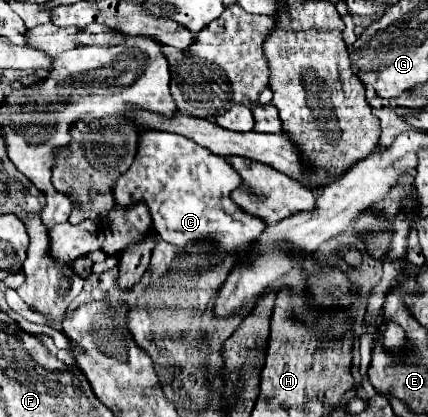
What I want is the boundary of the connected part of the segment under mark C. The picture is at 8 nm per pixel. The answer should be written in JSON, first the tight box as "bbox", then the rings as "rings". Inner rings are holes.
{"bbox":[111,129,267,269],"rings":[[[141,129],[135,159],[131,167],[111,185],[111,191],[115,205],[123,209],[145,203],[151,213],[155,233],[163,241],[201,255],[203,269],[215,269],[227,259],[233,259],[233,265],[243,263],[251,253],[255,253],[259,235],[267,227],[261,217],[245,213],[231,199],[231,193],[239,187],[243,187],[243,181],[225,157],[213,155],[187,137]],[[203,241],[211,245],[201,249],[199,243]]]}

